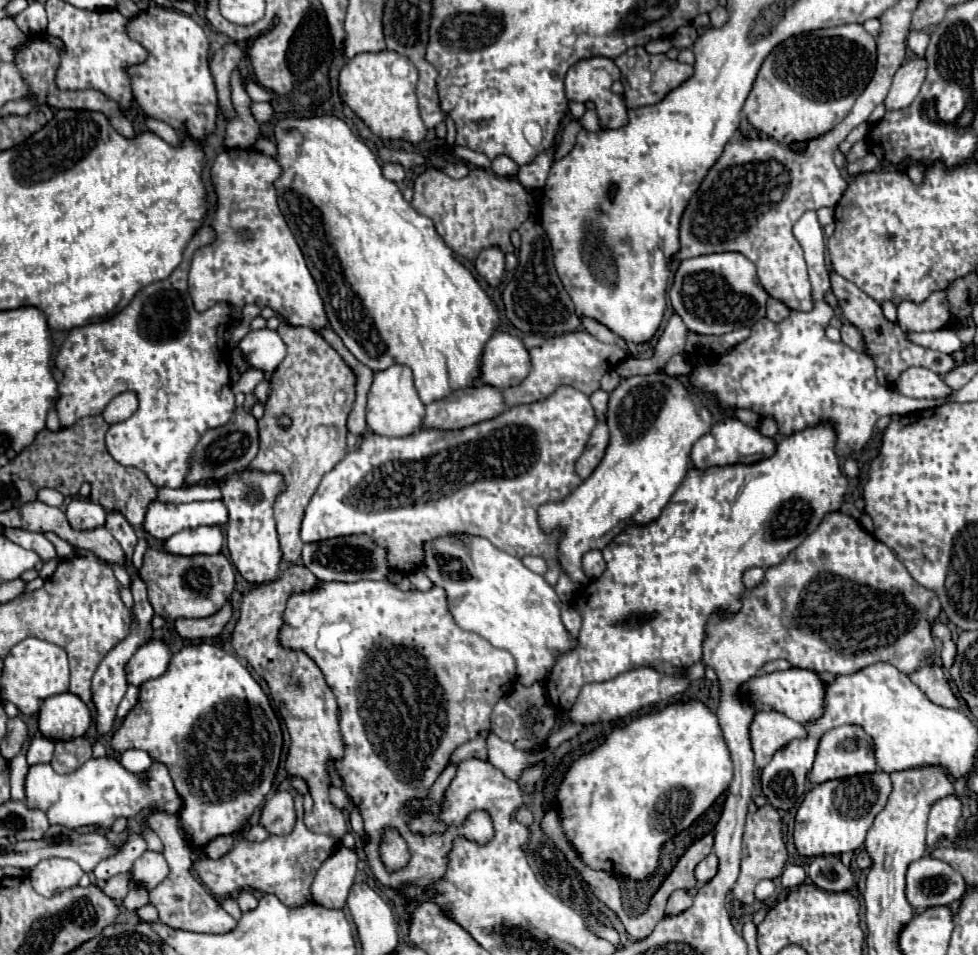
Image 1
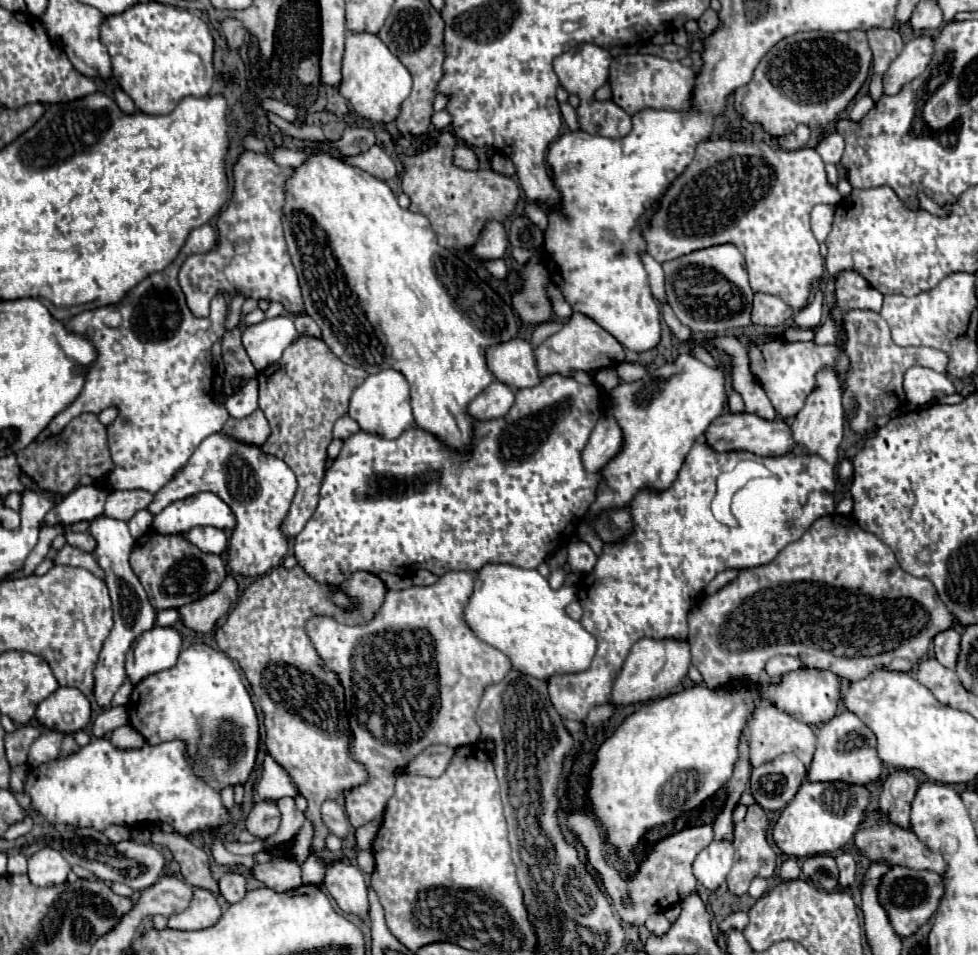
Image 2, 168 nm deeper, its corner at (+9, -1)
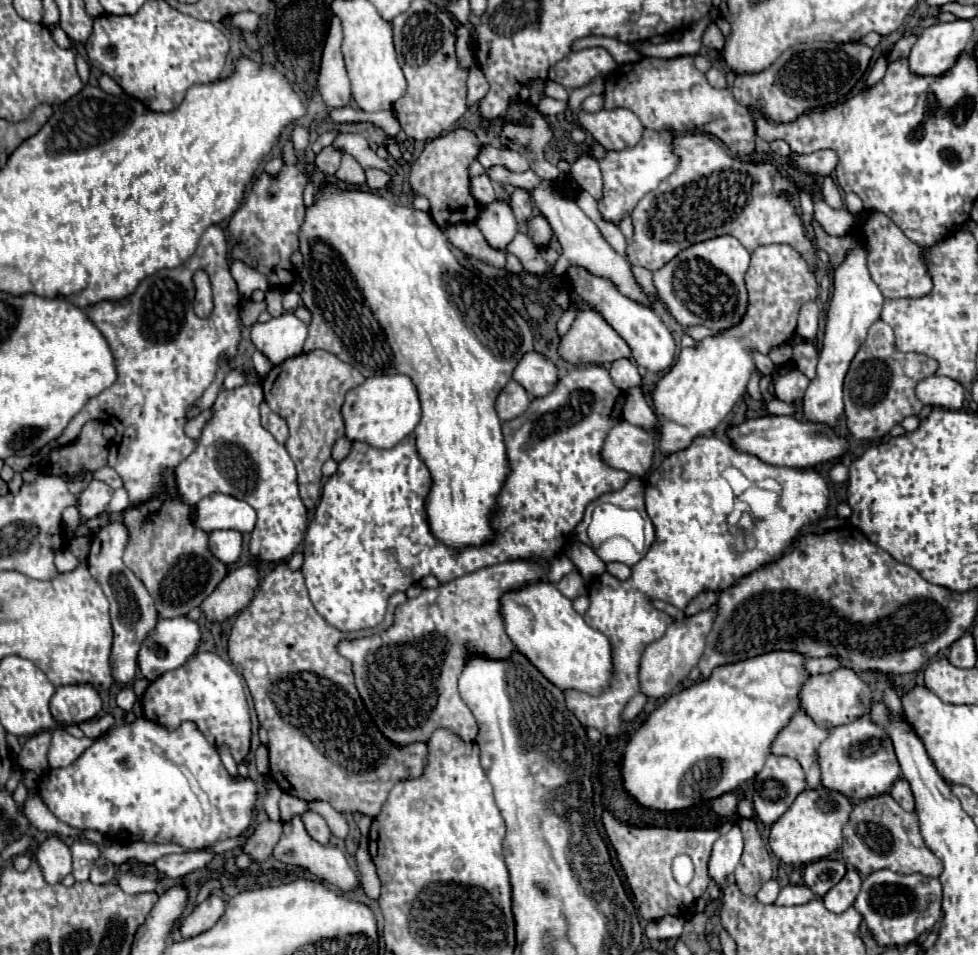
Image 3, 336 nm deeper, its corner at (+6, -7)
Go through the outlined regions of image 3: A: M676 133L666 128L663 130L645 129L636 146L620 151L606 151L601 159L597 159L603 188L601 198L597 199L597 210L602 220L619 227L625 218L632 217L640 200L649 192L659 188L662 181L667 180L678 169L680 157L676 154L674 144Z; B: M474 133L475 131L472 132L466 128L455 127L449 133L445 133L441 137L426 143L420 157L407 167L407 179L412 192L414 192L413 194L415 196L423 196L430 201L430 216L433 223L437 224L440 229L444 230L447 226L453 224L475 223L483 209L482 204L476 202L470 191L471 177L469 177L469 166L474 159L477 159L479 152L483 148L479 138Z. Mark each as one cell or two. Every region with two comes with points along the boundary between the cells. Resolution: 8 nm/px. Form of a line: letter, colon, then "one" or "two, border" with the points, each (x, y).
A: one
B: one

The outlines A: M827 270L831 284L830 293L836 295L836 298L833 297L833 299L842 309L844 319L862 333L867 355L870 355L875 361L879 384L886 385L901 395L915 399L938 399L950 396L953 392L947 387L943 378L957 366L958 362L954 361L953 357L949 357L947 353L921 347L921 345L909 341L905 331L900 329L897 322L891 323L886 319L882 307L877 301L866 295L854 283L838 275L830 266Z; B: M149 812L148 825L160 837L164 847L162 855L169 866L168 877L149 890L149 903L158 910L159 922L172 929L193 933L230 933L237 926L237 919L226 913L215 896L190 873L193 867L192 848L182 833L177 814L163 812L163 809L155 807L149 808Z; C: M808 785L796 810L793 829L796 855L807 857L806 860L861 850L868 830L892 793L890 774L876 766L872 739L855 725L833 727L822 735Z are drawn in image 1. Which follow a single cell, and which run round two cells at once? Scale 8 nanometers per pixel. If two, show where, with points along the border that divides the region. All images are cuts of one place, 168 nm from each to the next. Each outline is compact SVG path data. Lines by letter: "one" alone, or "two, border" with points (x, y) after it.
A: two, border (943, 377), (929, 368), (913, 365), (906, 368), (896, 378), (893, 382), (893, 387)
B: one
C: two, border (877, 770), (833, 778), (810, 786)

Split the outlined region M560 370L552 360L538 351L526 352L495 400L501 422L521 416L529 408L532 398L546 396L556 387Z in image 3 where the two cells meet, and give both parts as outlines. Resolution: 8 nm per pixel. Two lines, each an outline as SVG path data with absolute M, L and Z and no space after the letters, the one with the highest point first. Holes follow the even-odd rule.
M533 350L526 352L516 364L512 379L526 390L529 397L540 398L556 387L560 374L552 360Z
M510 379L495 400L495 409L501 422L521 416L529 408L532 398L518 382Z

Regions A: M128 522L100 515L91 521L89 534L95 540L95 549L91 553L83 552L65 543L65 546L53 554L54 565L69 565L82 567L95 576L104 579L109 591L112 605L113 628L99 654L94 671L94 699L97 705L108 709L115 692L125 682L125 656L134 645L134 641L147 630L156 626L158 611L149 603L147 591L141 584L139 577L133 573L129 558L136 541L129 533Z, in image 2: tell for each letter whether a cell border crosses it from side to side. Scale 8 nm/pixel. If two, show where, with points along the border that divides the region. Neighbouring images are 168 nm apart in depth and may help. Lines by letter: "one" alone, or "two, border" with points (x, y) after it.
A: two, border (91, 553), (96, 563), (102, 569), (104, 578)

